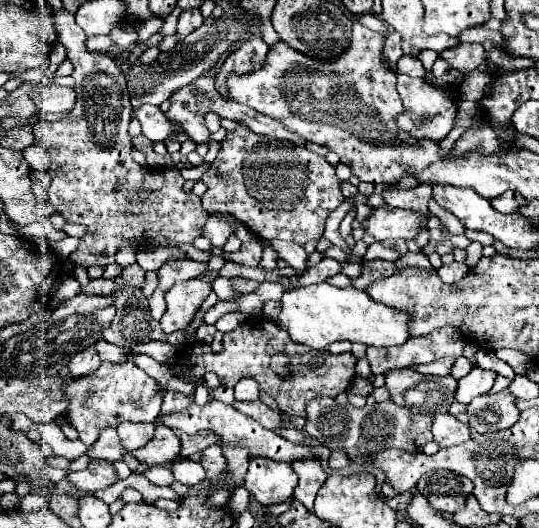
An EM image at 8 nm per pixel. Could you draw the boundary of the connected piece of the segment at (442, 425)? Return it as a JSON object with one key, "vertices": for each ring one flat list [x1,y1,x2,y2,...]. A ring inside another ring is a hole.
{"vertices":[[436,415,434,425,432,425,432,435,434,443,440,447,450,447,450,445,460,445,470,439,470,427,462,421,458,421,454,415]]}

